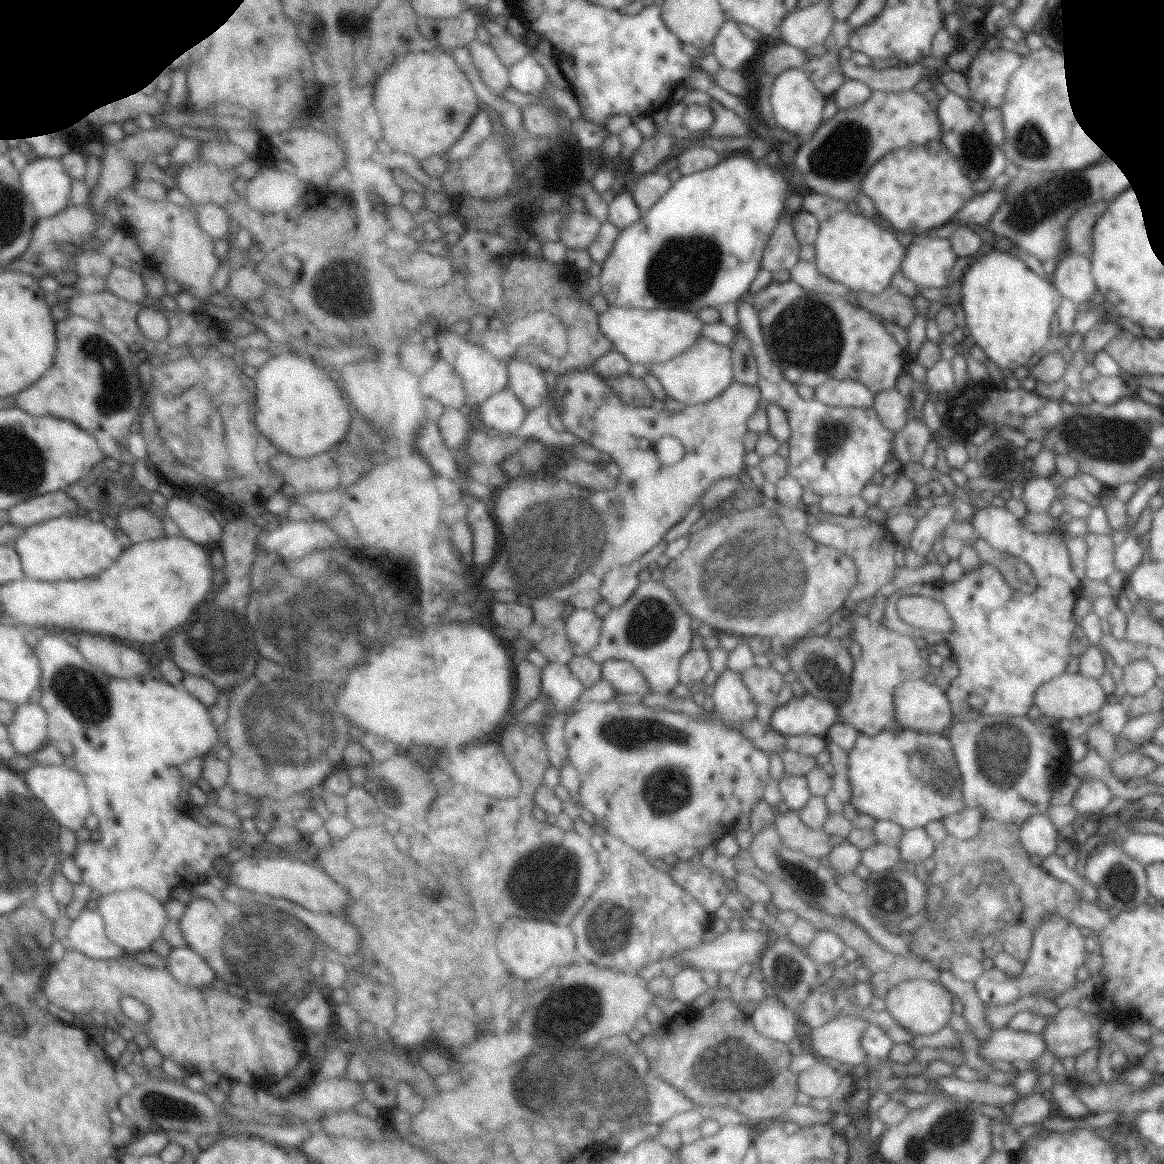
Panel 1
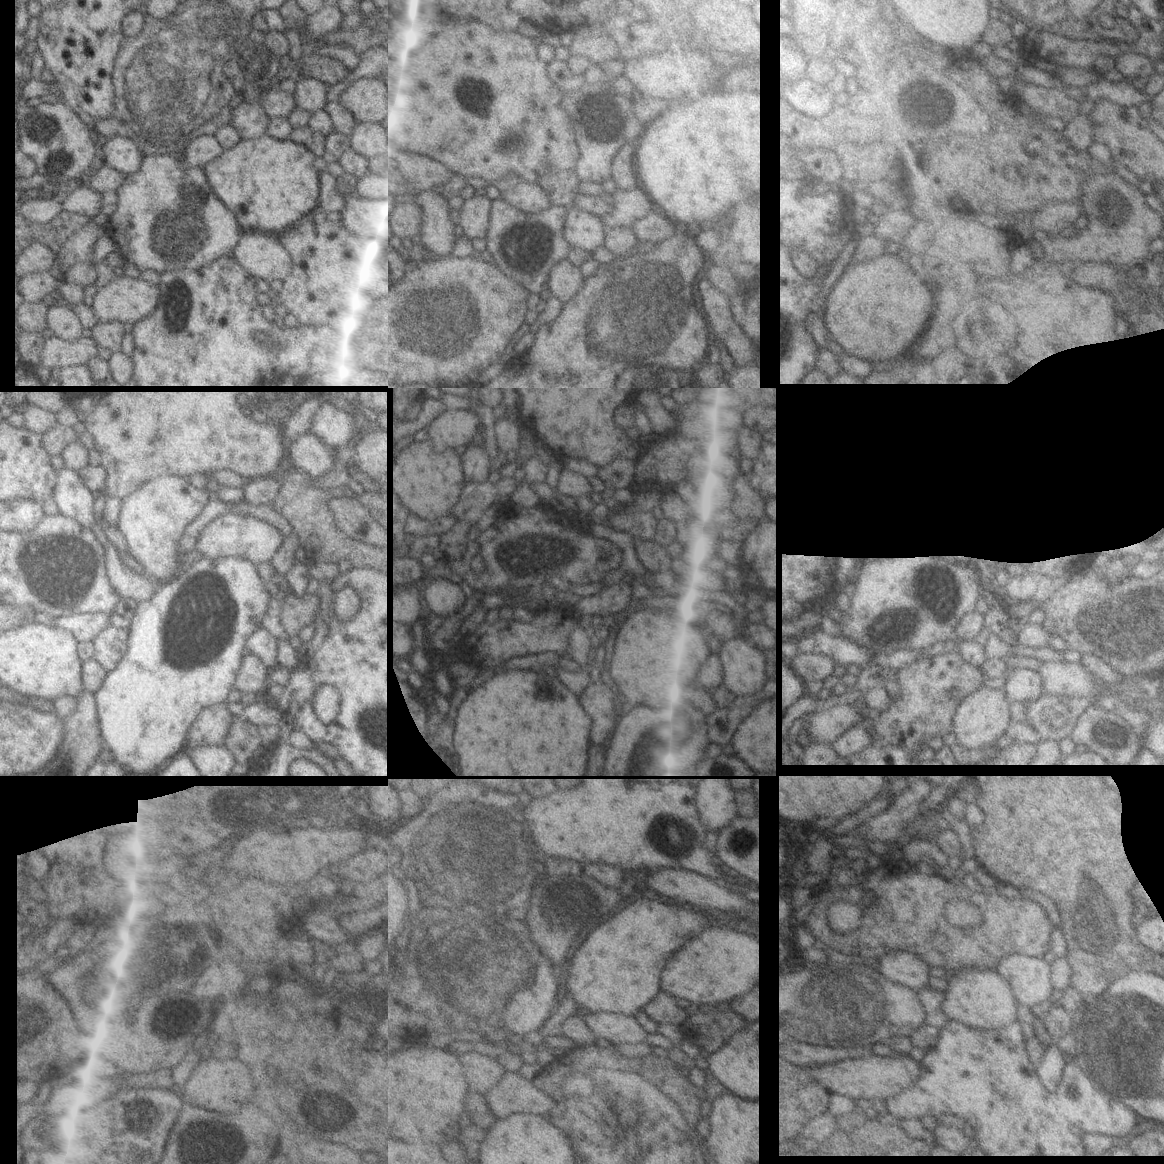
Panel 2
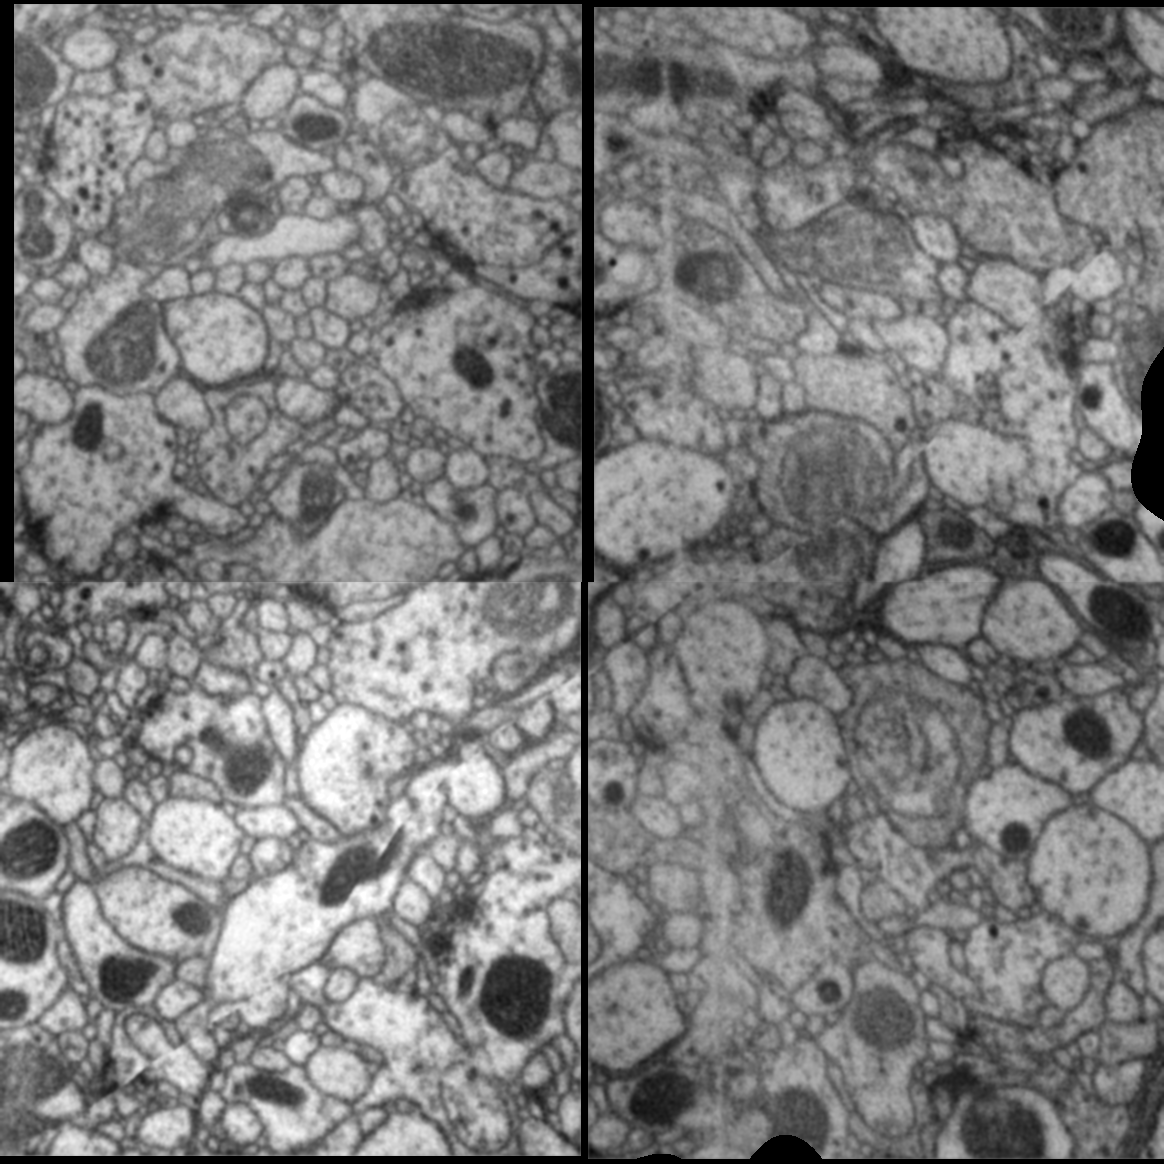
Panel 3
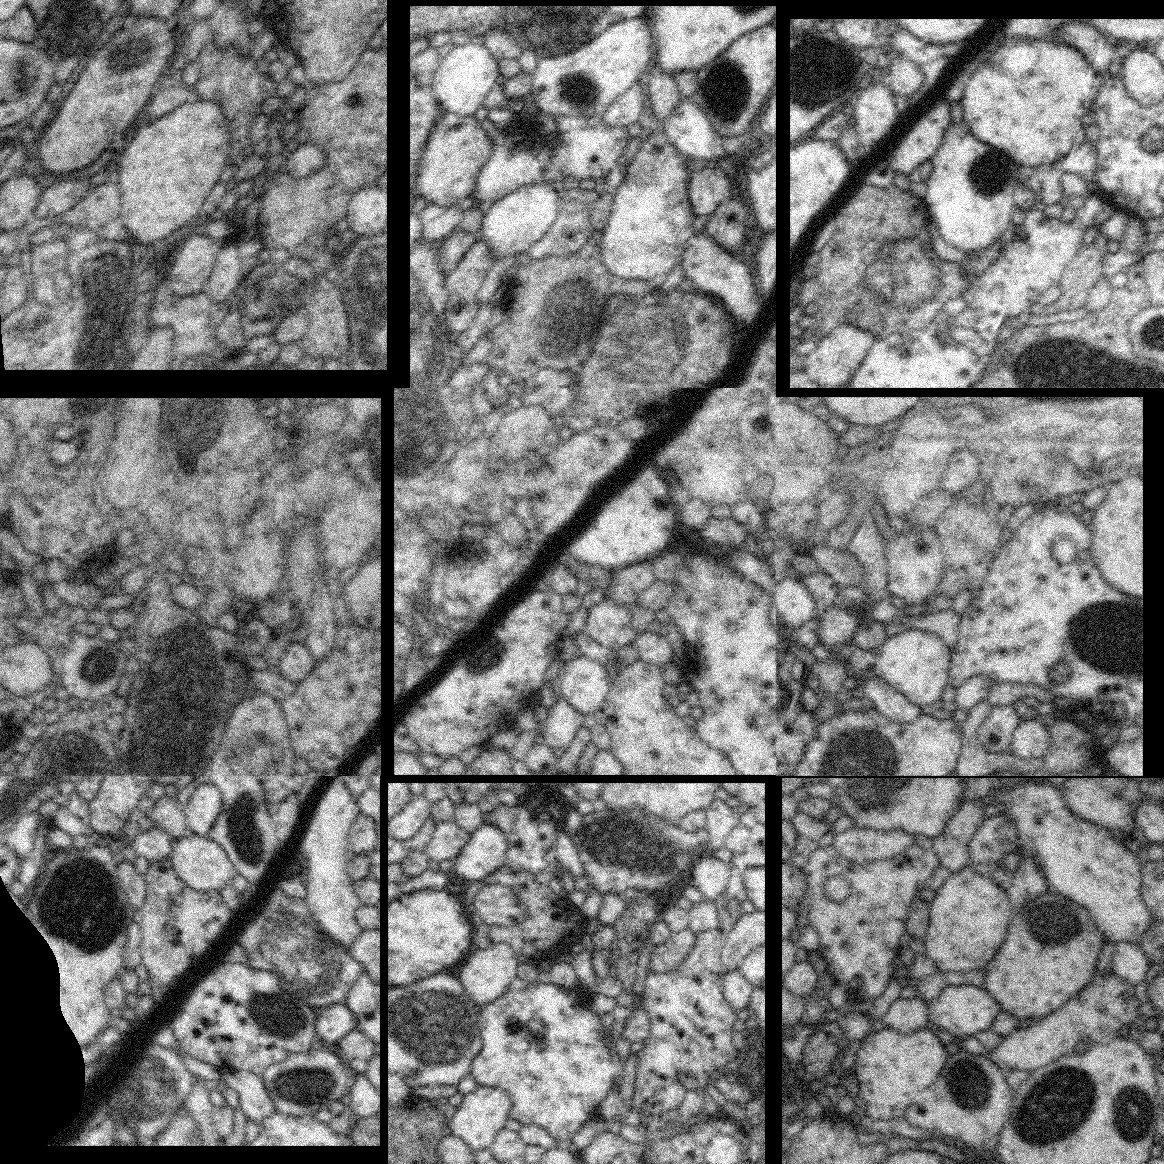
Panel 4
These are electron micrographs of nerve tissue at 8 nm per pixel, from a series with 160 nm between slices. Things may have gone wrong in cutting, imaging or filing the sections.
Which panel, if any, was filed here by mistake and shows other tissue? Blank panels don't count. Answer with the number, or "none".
none

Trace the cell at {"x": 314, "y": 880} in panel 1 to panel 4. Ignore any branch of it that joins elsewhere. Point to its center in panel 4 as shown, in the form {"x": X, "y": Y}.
{"x": 514, "y": 222}

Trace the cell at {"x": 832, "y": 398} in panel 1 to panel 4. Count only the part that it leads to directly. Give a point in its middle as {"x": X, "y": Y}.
{"x": 786, "y": 888}

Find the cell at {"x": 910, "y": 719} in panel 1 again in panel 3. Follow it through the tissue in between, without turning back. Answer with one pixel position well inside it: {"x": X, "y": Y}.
{"x": 178, "y": 401}

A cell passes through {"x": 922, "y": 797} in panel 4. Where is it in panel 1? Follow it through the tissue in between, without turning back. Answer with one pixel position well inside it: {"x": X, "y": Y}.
{"x": 697, "y": 377}

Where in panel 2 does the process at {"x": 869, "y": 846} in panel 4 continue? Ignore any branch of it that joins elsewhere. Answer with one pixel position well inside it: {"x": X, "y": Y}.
{"x": 72, "y": 499}

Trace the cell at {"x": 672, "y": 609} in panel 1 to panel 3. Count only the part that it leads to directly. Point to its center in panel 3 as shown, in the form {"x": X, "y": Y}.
{"x": 469, "y": 513}

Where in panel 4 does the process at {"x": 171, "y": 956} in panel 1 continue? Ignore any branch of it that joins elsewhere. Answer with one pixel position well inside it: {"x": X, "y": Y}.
{"x": 368, "y": 211}

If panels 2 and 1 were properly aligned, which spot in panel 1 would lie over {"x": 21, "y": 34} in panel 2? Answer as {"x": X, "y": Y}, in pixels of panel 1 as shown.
{"x": 1117, "y": 974}

